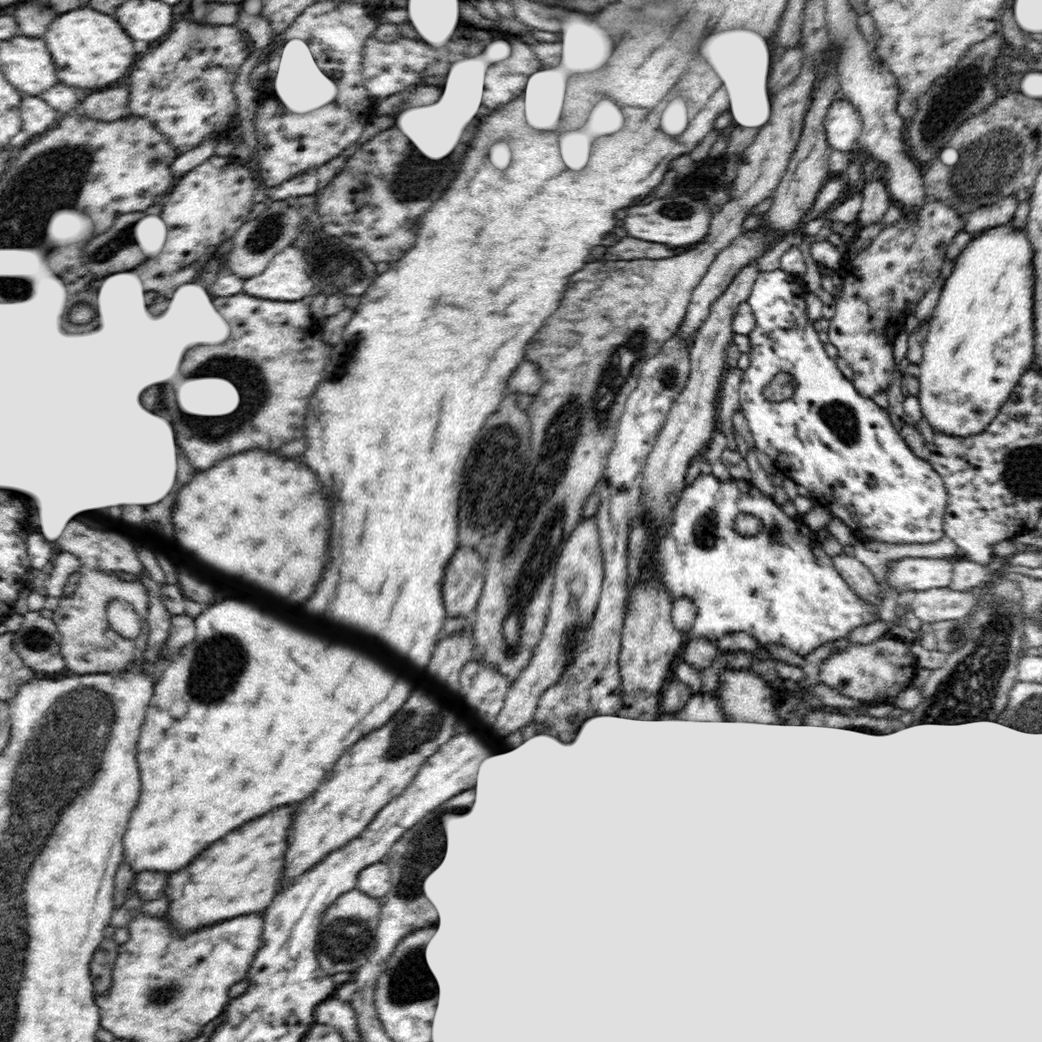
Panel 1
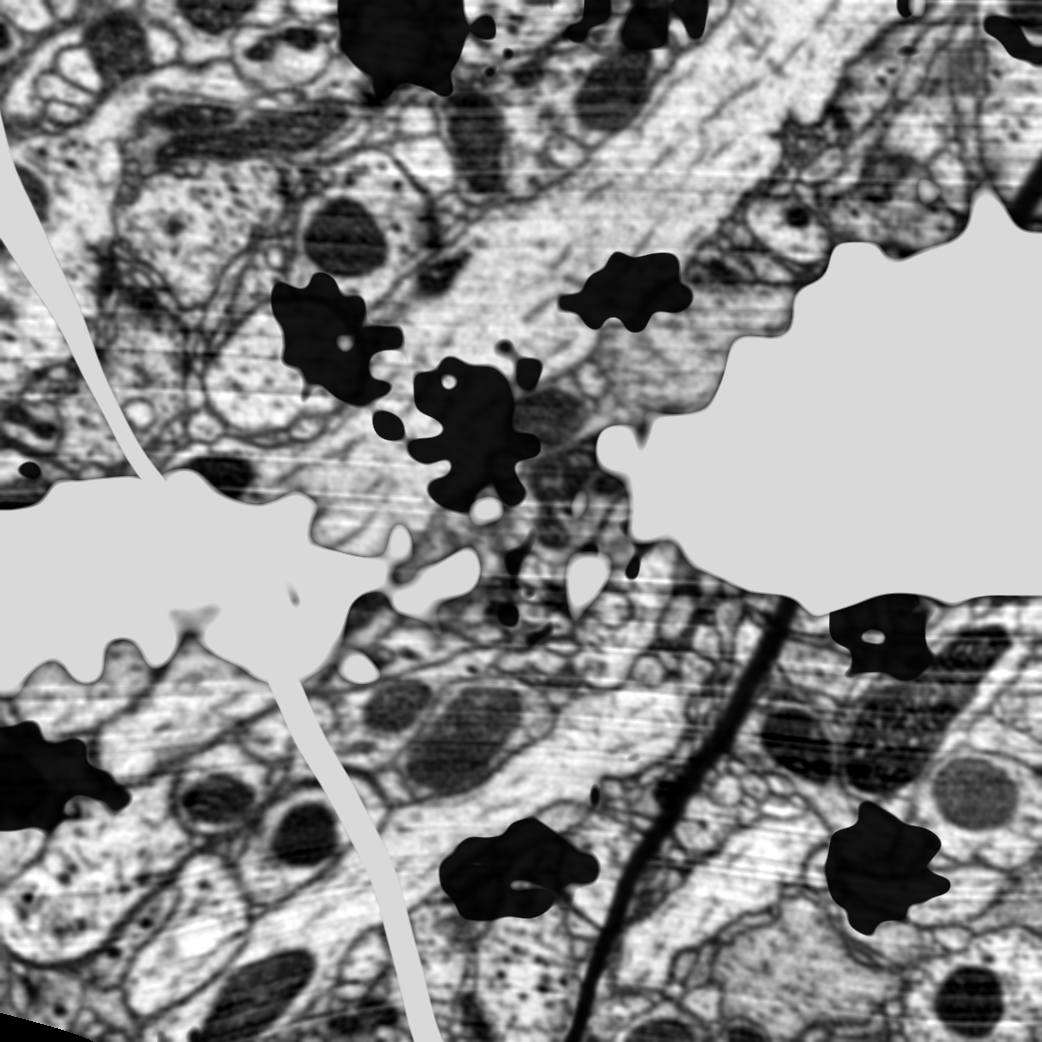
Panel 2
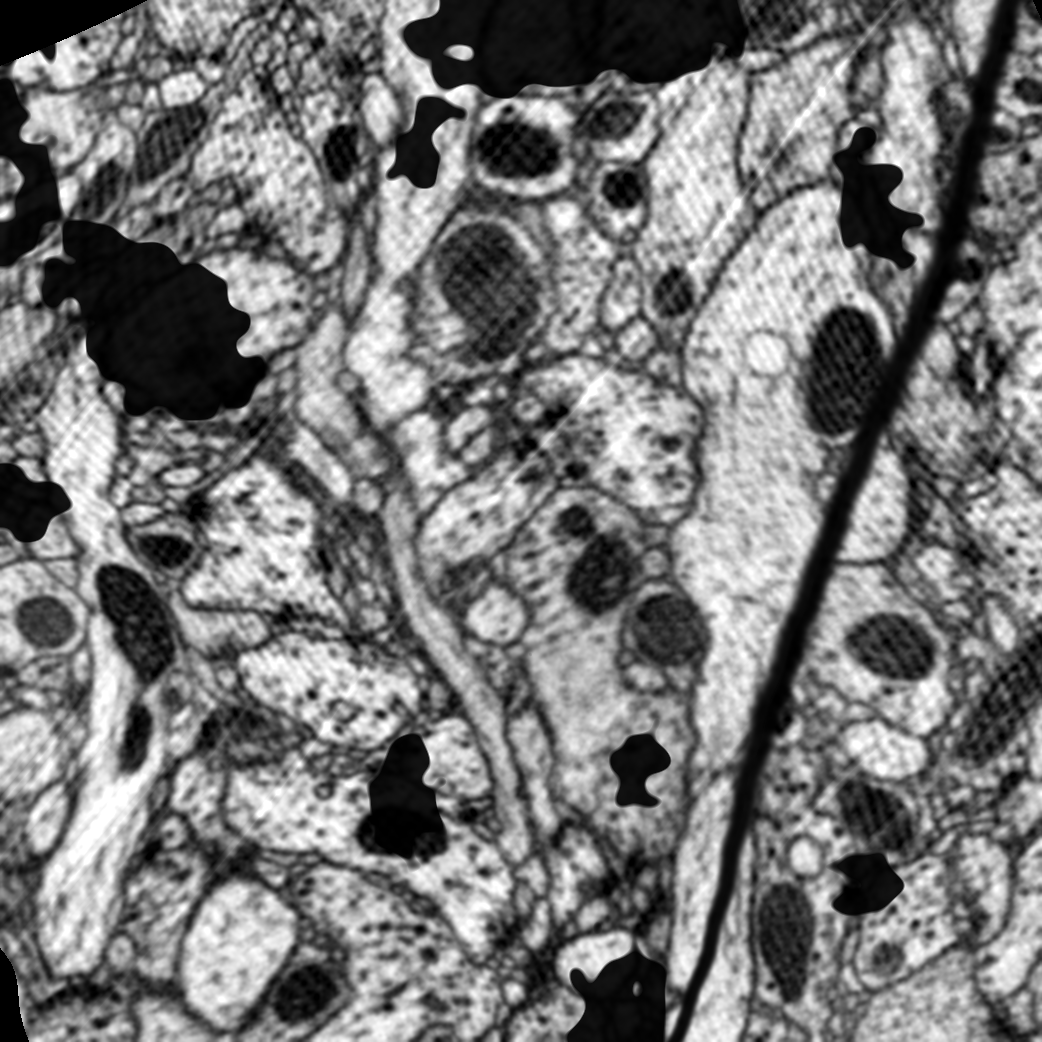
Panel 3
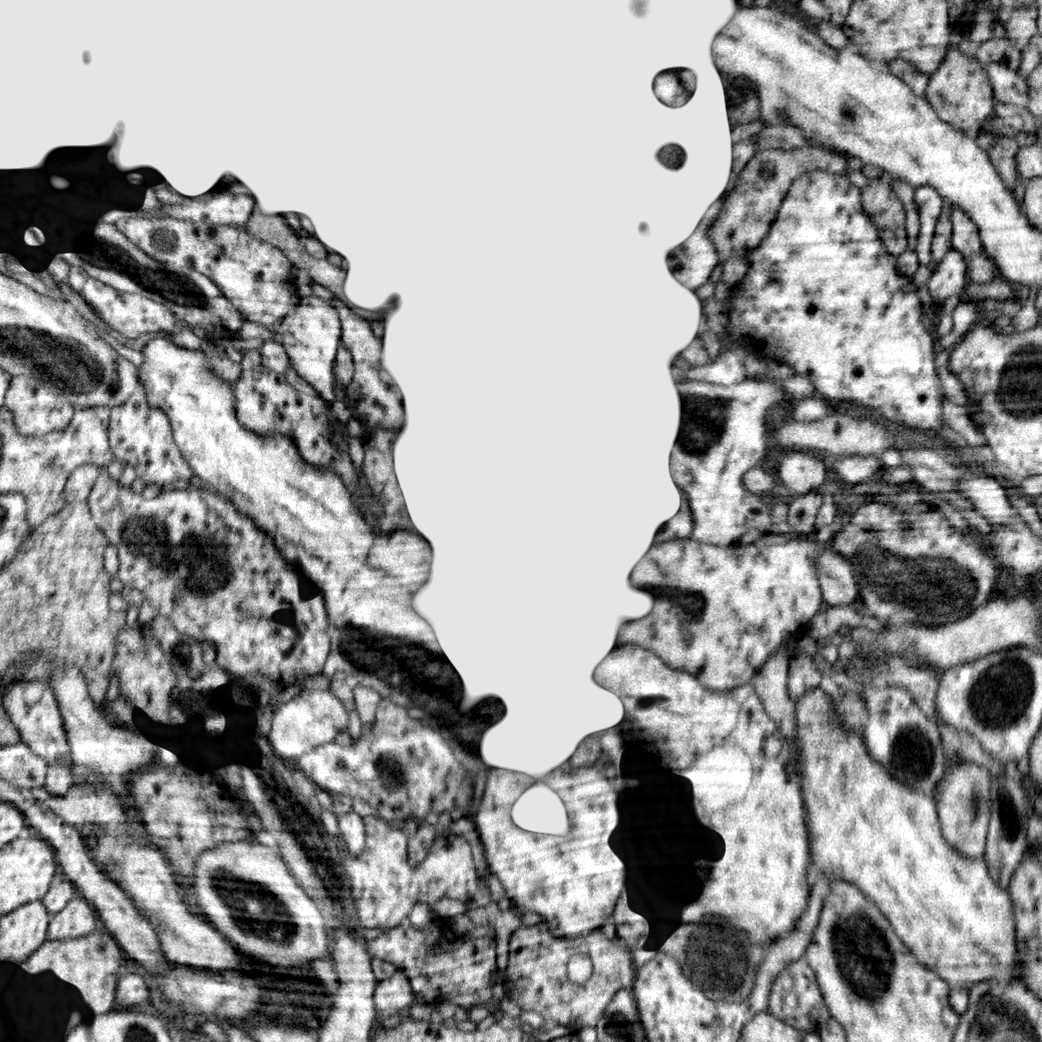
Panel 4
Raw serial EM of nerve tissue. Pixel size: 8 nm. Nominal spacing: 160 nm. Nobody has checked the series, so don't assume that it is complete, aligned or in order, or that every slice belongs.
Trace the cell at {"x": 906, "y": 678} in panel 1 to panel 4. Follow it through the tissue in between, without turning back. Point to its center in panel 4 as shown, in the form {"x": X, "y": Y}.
{"x": 750, "y": 208}

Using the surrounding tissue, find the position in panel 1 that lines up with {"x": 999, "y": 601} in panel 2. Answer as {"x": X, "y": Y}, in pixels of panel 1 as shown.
{"x": 999, "y": 550}

